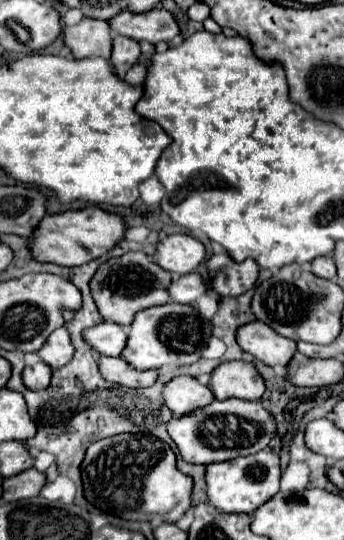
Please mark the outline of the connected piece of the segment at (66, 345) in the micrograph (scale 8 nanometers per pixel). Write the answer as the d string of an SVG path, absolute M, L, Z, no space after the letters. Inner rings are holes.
M59 327L49 335L45 345L37 351L39 359L47 363L51 369L59 369L69 363L69 357L73 357L73 345L69 341L69 333L65 333L65 327Z

